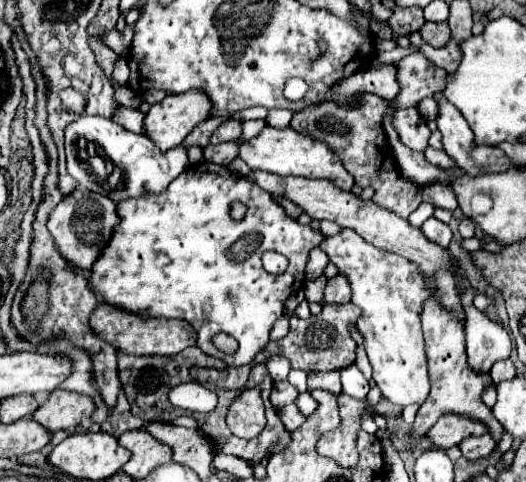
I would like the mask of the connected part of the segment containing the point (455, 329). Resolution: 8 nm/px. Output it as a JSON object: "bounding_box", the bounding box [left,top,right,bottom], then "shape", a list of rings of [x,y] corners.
{"bounding_box":[407,299,503,443],"shape":[[[433,299],[429,303],[425,303],[421,319],[423,319],[423,333],[425,333],[425,349],[427,349],[427,359],[429,359],[431,393],[425,399],[425,403],[421,405],[421,409],[417,411],[417,417],[413,423],[413,439],[407,439],[407,441],[421,439],[421,435],[425,435],[425,431],[429,431],[429,427],[433,427],[433,423],[441,415],[461,415],[461,417],[483,423],[489,429],[489,433],[493,435],[495,443],[499,443],[501,435],[503,435],[501,425],[497,423],[497,419],[493,419],[491,409],[481,401],[485,387],[491,383],[491,377],[475,373],[467,365],[463,325],[457,323],[457,319],[453,319],[447,311],[441,311],[439,303]]]}

